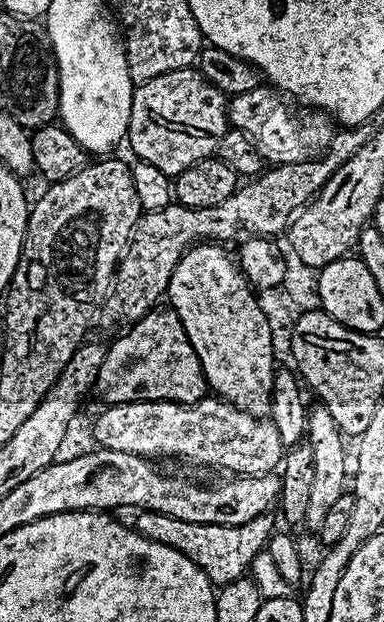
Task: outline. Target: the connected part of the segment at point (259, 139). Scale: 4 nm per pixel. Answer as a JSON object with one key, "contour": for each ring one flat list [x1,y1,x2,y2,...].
{"contour":[[265,84,256,86,251,92,234,94,227,102,230,127,246,134,257,145,257,151,266,163,278,166,320,158,331,144,335,133,334,123,328,114,305,108,297,118,292,108,294,109,276,89]]}

